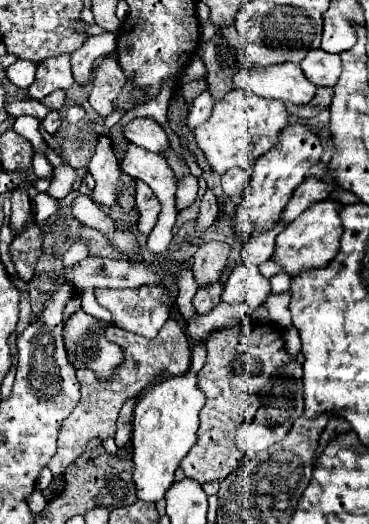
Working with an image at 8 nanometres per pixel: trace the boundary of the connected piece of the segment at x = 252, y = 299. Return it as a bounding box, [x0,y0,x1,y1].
[222,264,270,314]

